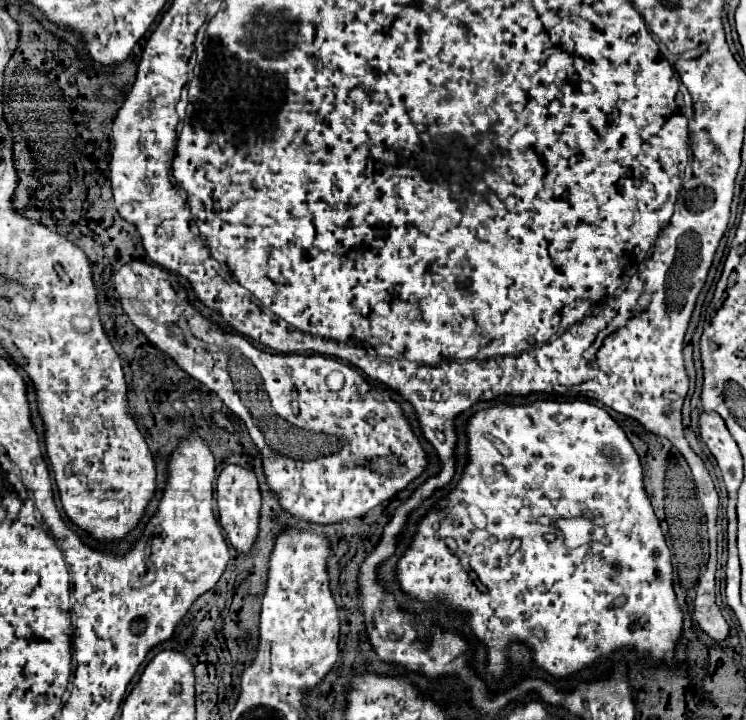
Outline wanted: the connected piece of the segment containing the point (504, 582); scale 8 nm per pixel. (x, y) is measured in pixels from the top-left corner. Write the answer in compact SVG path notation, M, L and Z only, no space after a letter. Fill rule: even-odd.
M574 400L574 402L534 402L534 404L528 404L528 406L504 406L504 404L498 404L498 406L492 406L492 408L486 408L486 410L480 410L476 412L470 422L468 422L468 444L470 446L490 446L490 464L484 466L484 470L480 472L480 466L476 464L468 464L462 480L460 480L460 488L456 490L460 496L460 502L464 504L470 504L470 506L478 506L486 518L488 518L488 532L498 536L498 540L514 540L514 538L520 538L522 540L522 546L516 554L508 556L508 578L498 578L500 580L500 588L488 588L484 582L476 582L476 574L474 572L468 572L468 568L464 568L456 554L448 548L448 546L442 546L442 536L438 536L438 528L432 526L432 520L437 520L438 516L434 518L428 518L425 516L422 519L422 524L418 526L418 534L412 542L412 546L406 550L406 554L400 558L398 562L398 580L400 580L400 586L402 590L412 596L412 598L418 598L422 602L432 602L432 600L440 600L448 606L452 606L454 610L466 610L470 614L470 626L474 630L474 634L488 646L488 670L492 672L492 676L496 680L500 680L504 676L504 672L508 670L508 664L506 664L506 656L504 656L504 648L510 640L522 640L526 642L528 646L532 646L534 650L534 662L544 668L546 672L550 672L552 676L556 678L568 678L570 674L586 668L588 664L592 664L596 658L600 656L606 656L606 654L612 654L614 650L618 650L620 646L626 646L626 644L634 644L636 650L640 654L644 652L650 652L658 662L666 660L668 666L674 666L674 646L678 644L680 640L680 634L682 634L682 610L676 602L676 594L674 594L674 586L672 586L672 564L670 564L670 550L668 550L668 544L664 540L664 534L660 530L660 522L652 510L652 504L650 504L650 498L644 490L644 484L642 484L642 466L640 466L640 458L636 454L636 450L632 448L630 440L626 438L624 430L610 418L610 414L604 410L604 408L598 408L594 404L588 404L588 402L582 402L582 400ZM484 436L492 436L496 440L500 440L502 444L508 446L508 454L502 454L494 442L486 442ZM538 516L548 516L552 522L560 518L578 518L578 516L584 516L588 520L592 520L594 526L602 526L606 530L606 538L608 538L608 544L602 544L602 542L590 542L590 544L584 544L576 550L568 550L564 546L564 540L562 538L554 538L554 540L546 540L540 536L538 532Z

